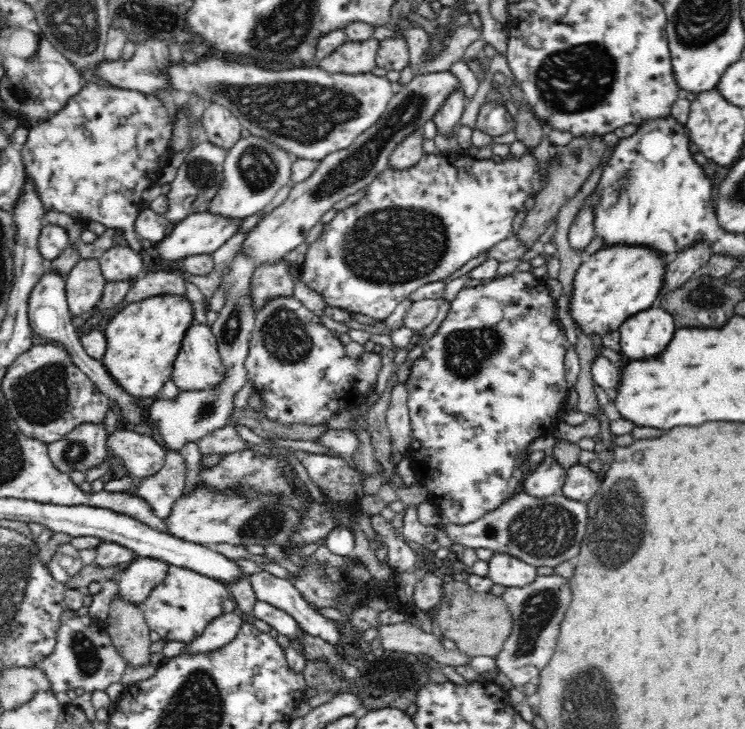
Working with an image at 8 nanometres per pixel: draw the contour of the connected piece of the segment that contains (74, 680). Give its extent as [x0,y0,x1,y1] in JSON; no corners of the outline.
[36,609,127,694]

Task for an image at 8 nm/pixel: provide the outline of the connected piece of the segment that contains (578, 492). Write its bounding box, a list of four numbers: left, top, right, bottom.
[561,463,602,503]

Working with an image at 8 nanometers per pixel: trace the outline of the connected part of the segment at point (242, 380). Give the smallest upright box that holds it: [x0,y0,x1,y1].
[144,252,256,453]

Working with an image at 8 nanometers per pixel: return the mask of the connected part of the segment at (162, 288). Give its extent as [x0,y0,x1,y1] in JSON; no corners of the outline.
[106,271,188,318]

